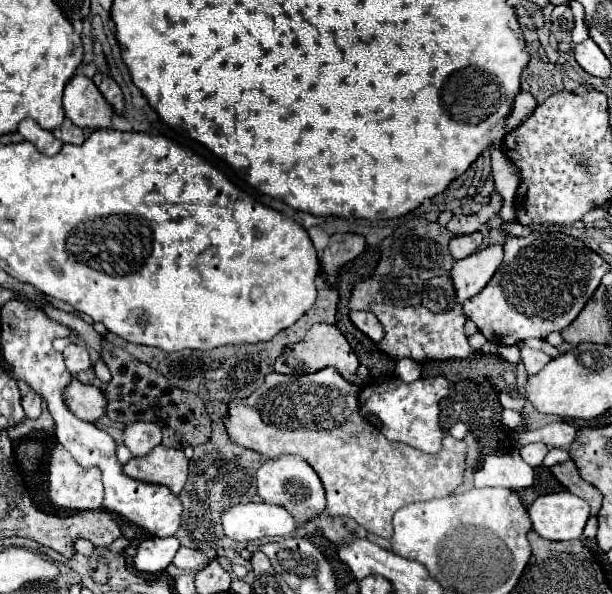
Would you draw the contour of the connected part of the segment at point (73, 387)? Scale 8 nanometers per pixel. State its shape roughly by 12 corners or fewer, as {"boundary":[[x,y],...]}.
{"boundary":[[73,378],[63,400],[85,422],[105,414],[107,400],[97,386]]}

